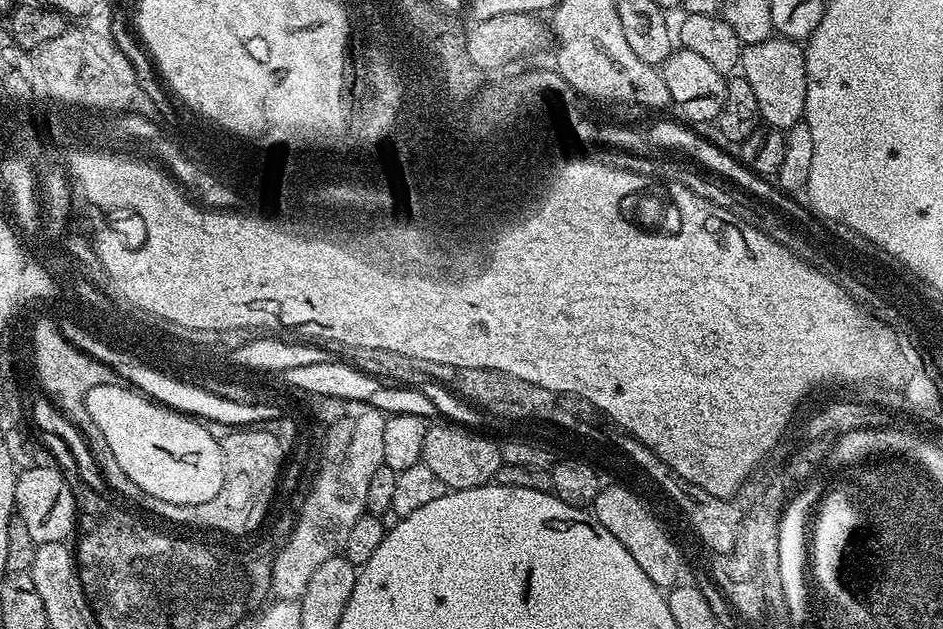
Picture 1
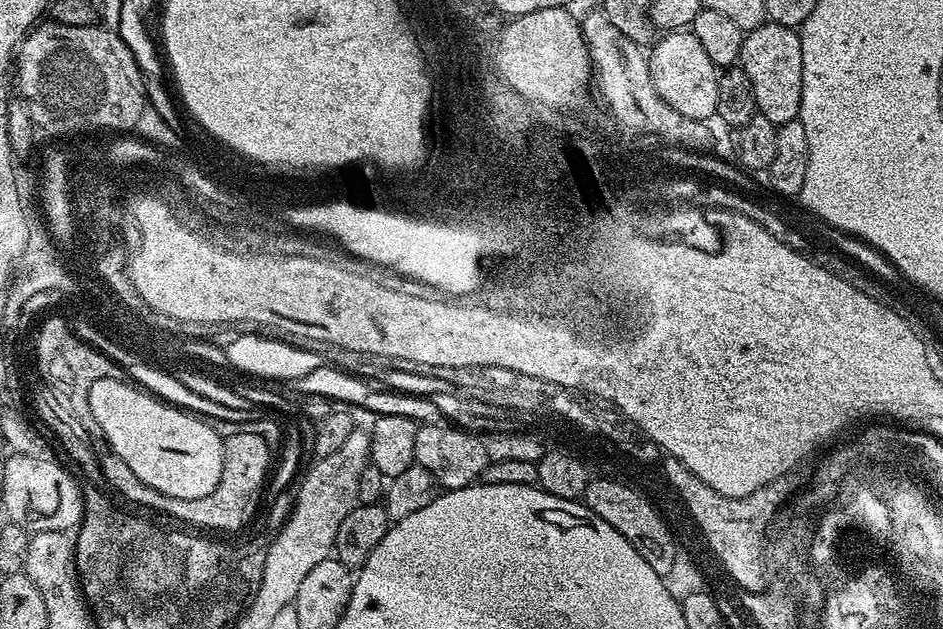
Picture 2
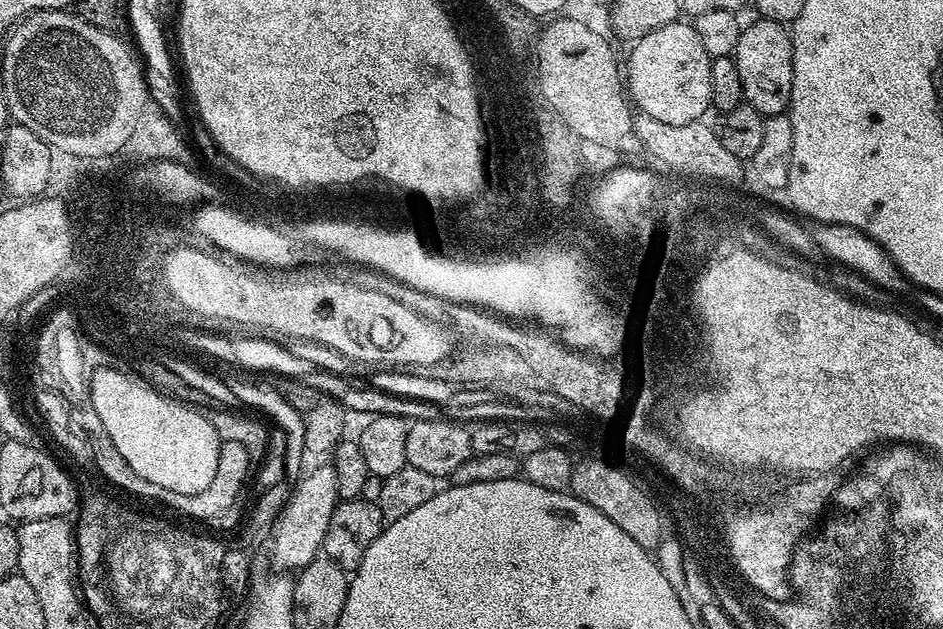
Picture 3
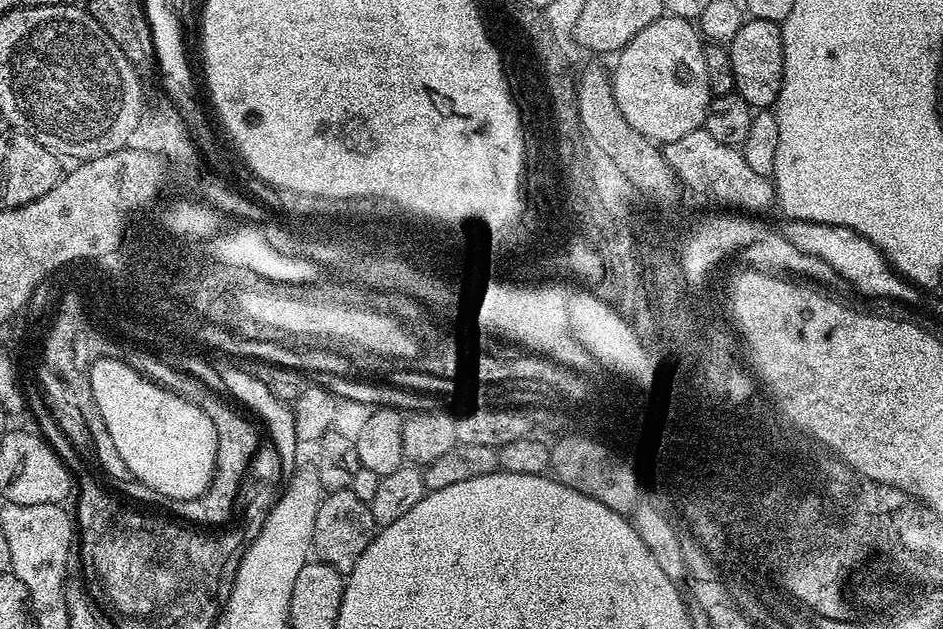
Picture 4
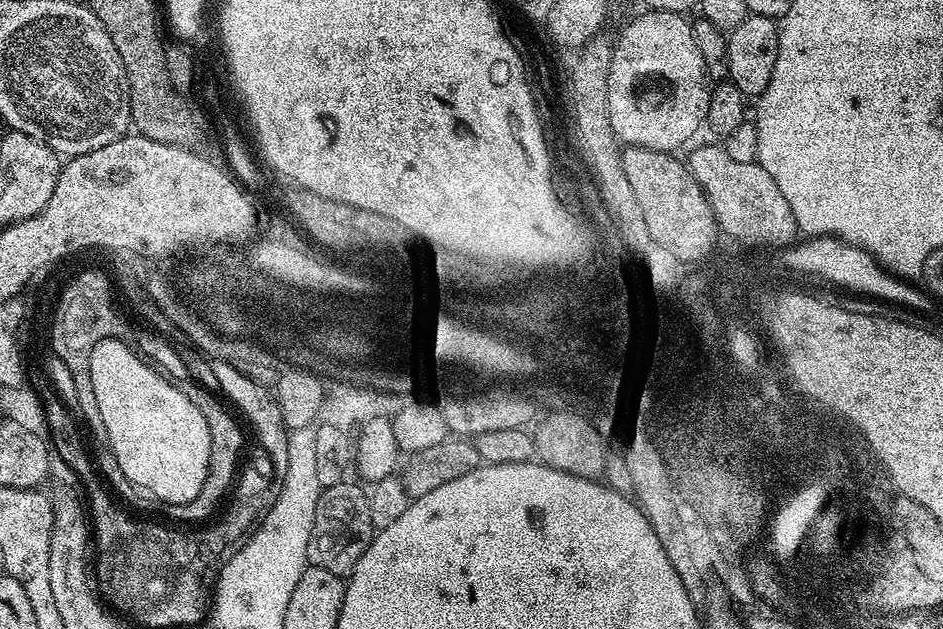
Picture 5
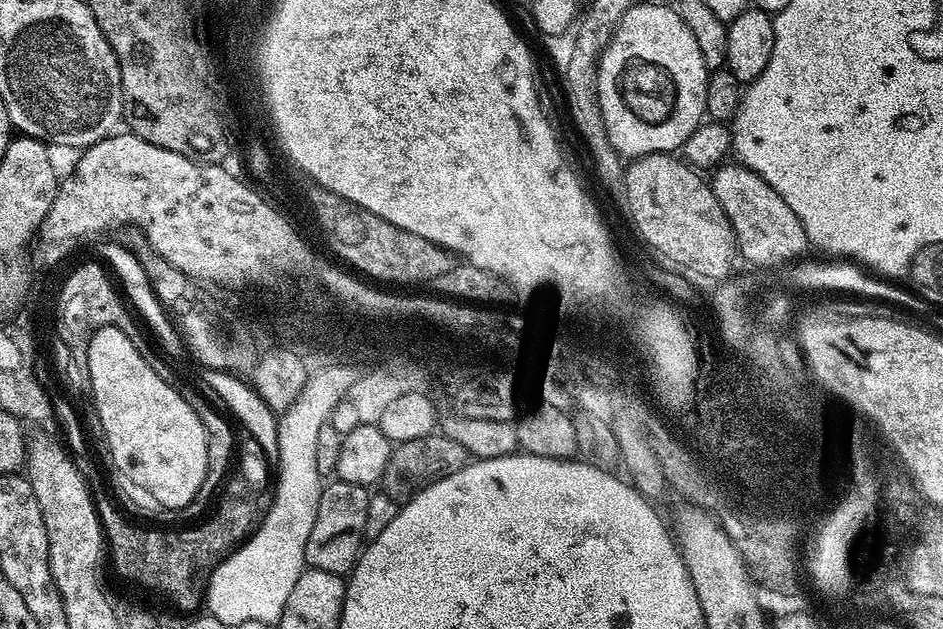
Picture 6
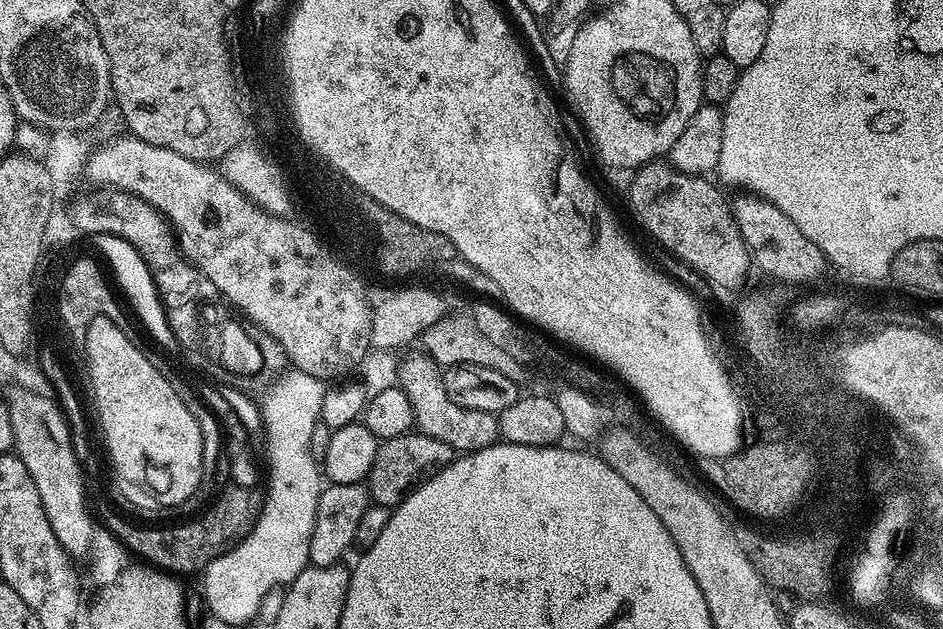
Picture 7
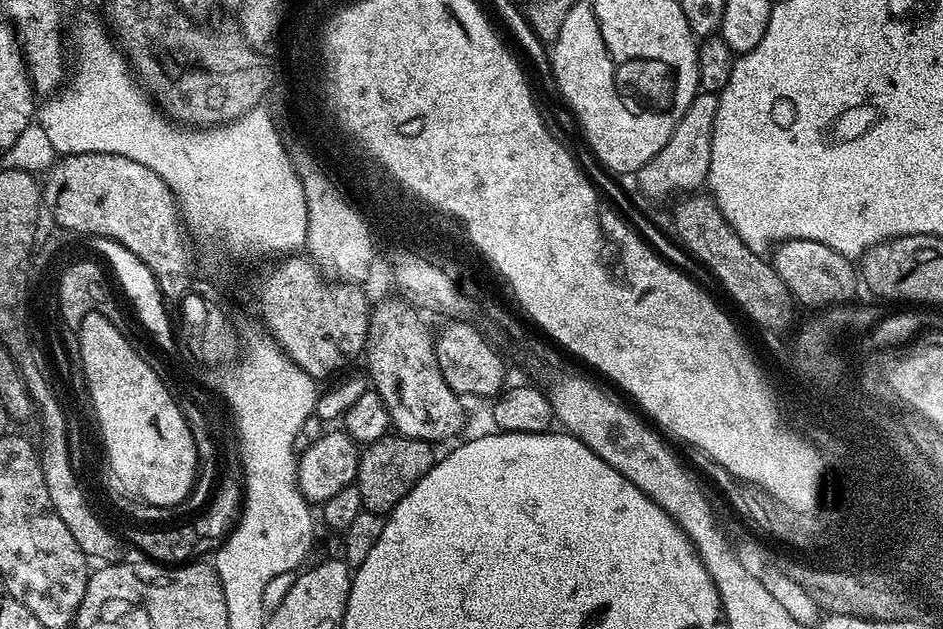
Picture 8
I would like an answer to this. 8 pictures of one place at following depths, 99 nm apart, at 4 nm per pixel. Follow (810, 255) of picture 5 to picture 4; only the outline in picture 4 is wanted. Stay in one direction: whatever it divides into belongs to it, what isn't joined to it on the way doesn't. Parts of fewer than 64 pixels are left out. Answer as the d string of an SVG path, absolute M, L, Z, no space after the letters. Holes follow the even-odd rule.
M788 220L784 225L788 228L788 232L784 235L788 242L801 252L826 260L841 277L852 278L860 286L860 293L876 292L876 294L914 298L912 294L917 294L919 291L911 281L905 280L892 268L883 254L867 238L850 230L849 227L812 223L809 220Z

